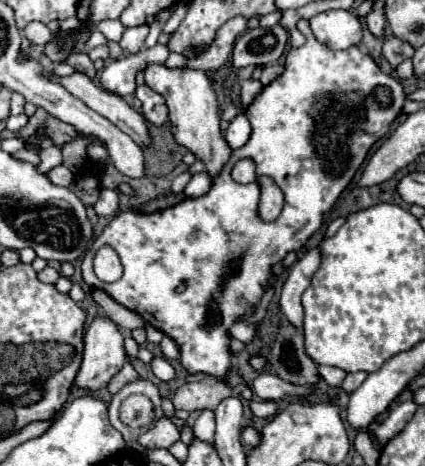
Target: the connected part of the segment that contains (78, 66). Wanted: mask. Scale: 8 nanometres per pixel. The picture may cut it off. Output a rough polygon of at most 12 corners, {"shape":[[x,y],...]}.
{"shape":[[71,53],[67,63],[87,77],[95,77],[87,53]]}

